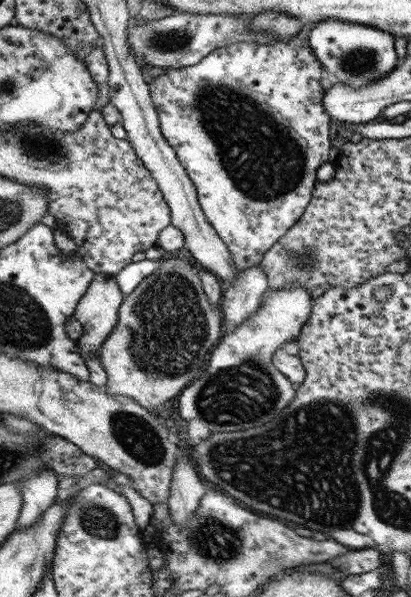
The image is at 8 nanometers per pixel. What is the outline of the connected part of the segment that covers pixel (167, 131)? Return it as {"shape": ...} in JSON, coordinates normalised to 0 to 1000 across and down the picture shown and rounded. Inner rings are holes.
{"shape":[[[742,39],[727,59],[701,70],[669,70],[667,74],[628,74],[620,70],[572,70],[557,77],[543,77],[501,92],[489,104],[472,111],[406,114],[401,122],[384,126],[363,139],[365,159],[372,162],[375,179],[384,186],[384,201],[392,203],[392,223],[411,243],[431,258],[443,280],[460,290],[462,300],[479,315],[482,338],[499,355],[501,367],[521,379],[530,395],[560,417],[569,432],[569,442],[582,452],[625,446],[640,434],[647,420],[655,420],[689,394],[703,390],[708,380],[727,370],[757,337],[764,313],[774,307],[774,285],[800,266],[805,250],[805,196],[796,193],[786,179],[791,149],[781,146],[776,132],[786,126],[776,101],[749,77],[749,62],[766,47],[764,39]]]}

